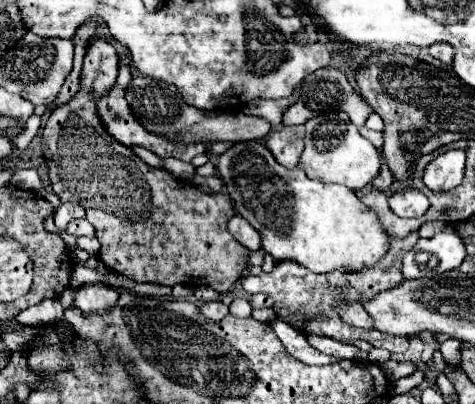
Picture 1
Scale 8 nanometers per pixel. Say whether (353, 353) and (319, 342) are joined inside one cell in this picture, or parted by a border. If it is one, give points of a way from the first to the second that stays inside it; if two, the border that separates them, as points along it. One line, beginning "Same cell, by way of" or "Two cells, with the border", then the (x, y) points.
Same cell, by way of (336, 346)

